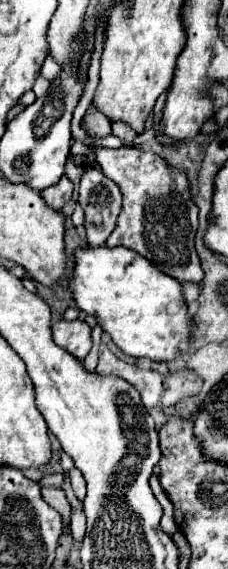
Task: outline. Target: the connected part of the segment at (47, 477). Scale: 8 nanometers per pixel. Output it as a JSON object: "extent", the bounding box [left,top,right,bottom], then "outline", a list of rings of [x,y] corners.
{"extent":[40,471,64,489],"outline":[[[58,471],[42,473],[40,485],[42,485],[42,487],[60,487],[60,489],[62,489],[62,485],[64,485],[64,473],[58,473]]]}

